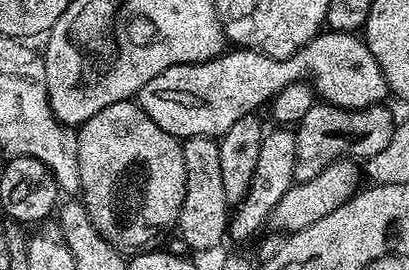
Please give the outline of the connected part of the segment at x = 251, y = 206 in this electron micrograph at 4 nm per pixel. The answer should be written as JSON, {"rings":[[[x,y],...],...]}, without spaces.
{"rings":[[[275,126],[264,135],[261,142],[261,154],[257,154],[257,170],[253,170],[253,182],[249,182],[249,190],[241,203],[234,205],[233,211],[229,216],[229,236],[235,240],[251,240],[264,231],[264,226],[271,219],[271,212],[277,206],[282,195],[289,191],[291,186],[296,183],[295,163],[297,162],[297,142],[295,141],[295,132],[287,126]]]}

